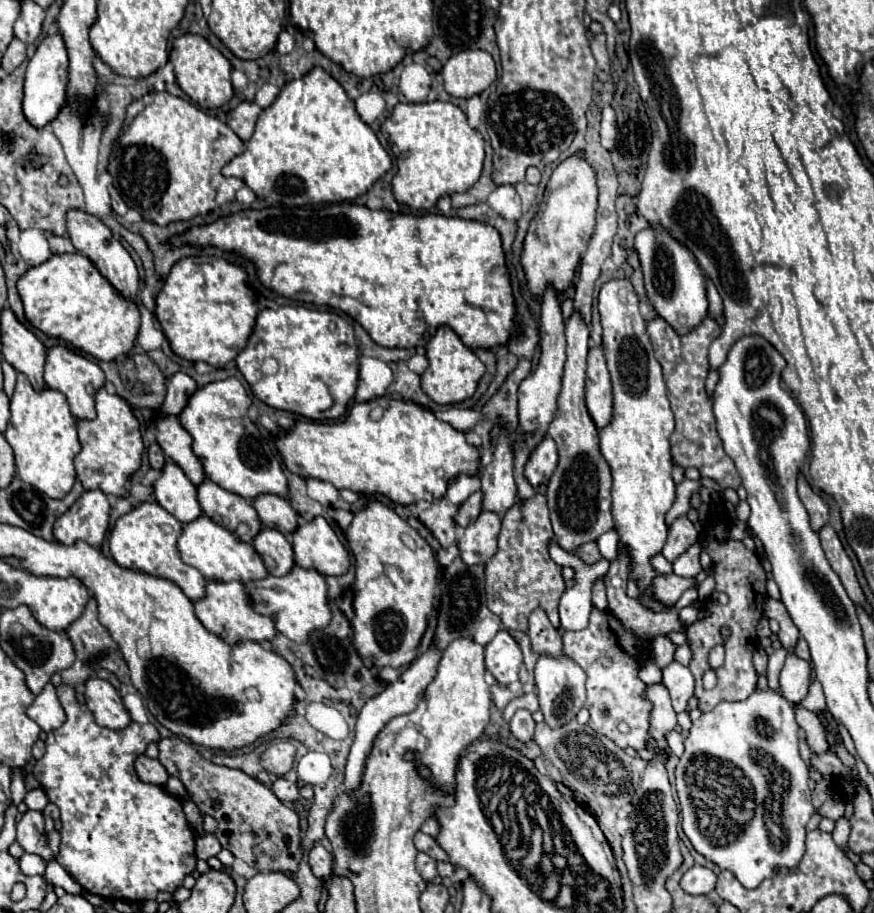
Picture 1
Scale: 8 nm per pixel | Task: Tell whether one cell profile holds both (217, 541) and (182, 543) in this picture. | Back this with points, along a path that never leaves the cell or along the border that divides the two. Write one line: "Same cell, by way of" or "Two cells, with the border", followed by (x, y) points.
Same cell, by way of (208, 555)

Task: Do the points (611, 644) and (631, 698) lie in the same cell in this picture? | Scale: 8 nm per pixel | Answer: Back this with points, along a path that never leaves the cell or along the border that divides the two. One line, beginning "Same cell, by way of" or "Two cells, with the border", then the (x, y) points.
Same cell, by way of (623, 694)

